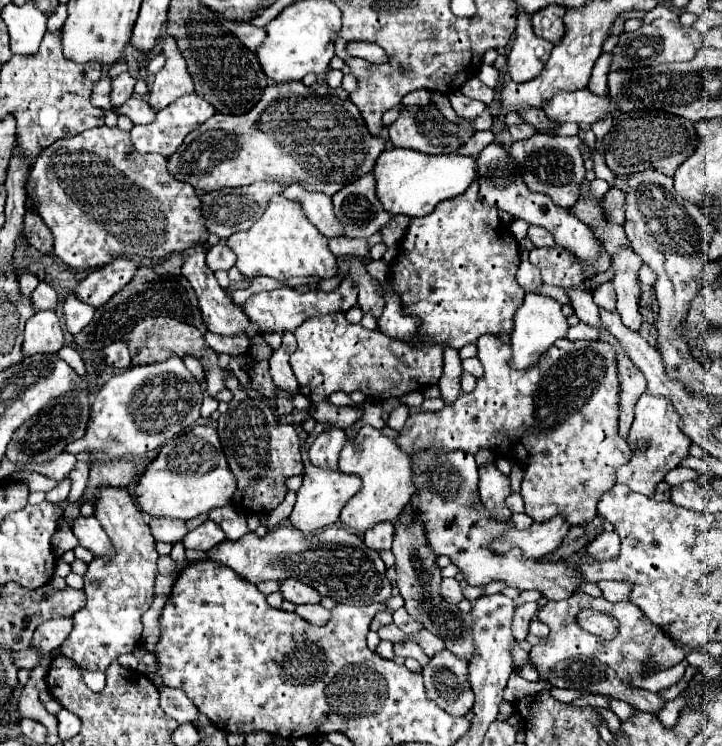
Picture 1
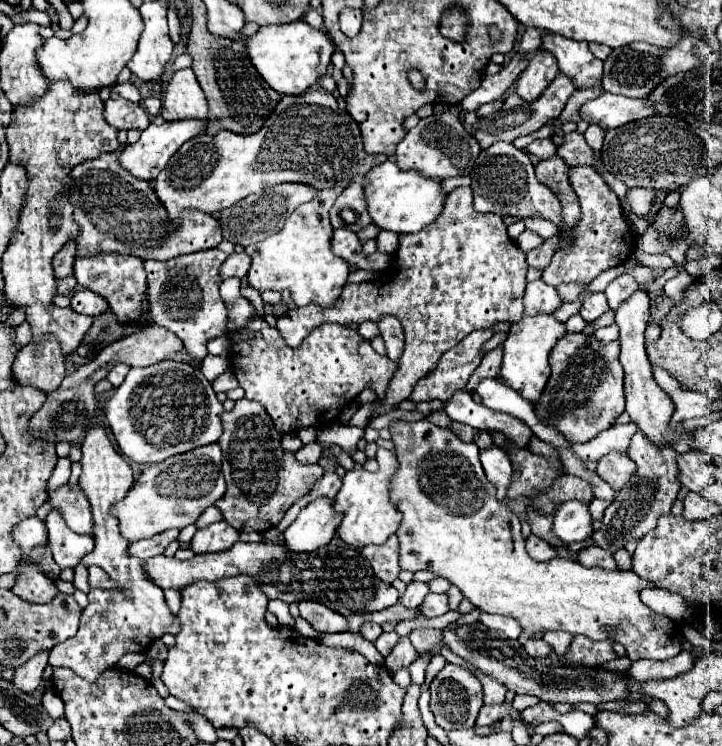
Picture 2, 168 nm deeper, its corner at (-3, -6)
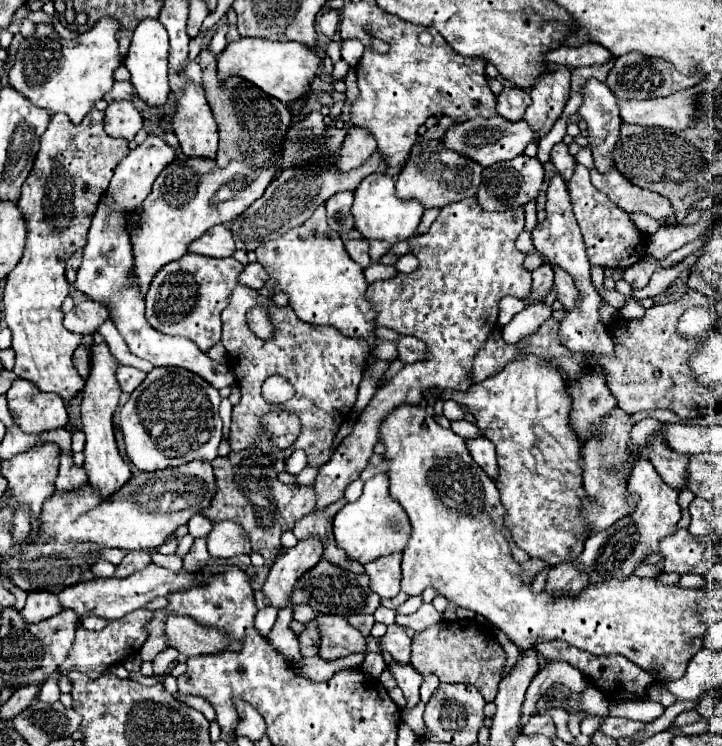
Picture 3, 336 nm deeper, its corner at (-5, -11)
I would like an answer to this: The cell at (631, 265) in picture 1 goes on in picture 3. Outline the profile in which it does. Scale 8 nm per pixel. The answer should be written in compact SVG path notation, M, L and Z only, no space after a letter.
M652 440L650 446L650 462L654 464L660 478L670 484L676 490L682 490L688 486L688 456L680 456L678 452L672 452L668 446L664 446L662 440Z

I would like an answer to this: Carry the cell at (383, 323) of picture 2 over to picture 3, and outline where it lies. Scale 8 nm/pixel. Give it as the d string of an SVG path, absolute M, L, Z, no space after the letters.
M402 336L398 340L398 350L400 350L400 360L404 364L412 364L416 360L426 358L426 344L420 342L418 338L412 338L412 336Z

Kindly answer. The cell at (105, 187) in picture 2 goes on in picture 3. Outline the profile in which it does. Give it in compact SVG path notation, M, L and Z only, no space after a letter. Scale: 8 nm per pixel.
M212 226L202 238L190 244L190 252L210 258L230 258L236 252L232 234L226 226Z

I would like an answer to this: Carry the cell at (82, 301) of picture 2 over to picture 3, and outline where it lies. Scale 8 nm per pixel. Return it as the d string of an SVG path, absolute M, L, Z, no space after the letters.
M82 300L66 316L64 326L74 334L94 334L108 320L108 310L94 300Z

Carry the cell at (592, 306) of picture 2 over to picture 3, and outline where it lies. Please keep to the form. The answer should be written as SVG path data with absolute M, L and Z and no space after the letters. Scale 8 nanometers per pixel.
M552 266L554 270L554 290L556 290L556 298L564 304L566 310L576 306L576 286L572 276L568 276L568 272L564 272L560 266Z

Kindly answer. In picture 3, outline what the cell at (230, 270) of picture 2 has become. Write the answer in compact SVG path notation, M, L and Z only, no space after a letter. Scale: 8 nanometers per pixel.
M258 262L256 264L248 264L244 268L244 272L240 274L240 284L248 286L248 288L254 288L254 290L260 290L266 280L268 280L268 274Z

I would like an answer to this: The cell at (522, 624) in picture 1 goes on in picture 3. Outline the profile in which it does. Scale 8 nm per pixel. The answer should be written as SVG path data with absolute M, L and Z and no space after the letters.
M548 662L532 680L528 692L526 692L526 700L522 704L522 718L520 718L520 730L528 724L528 720L538 712L538 700L546 694L548 688L552 688L552 684L562 684L572 692L582 692L586 688L586 680L584 676L580 676L580 672L576 672L576 668L572 668L570 664L564 662Z

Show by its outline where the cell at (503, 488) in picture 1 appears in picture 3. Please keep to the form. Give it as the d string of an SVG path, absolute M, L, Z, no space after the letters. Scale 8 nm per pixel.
M478 436L478 438L466 438L466 446L468 446L468 452L470 456L474 458L474 462L490 476L490 478L496 478L498 474L498 464L496 464L496 448L494 444L484 438L484 436Z

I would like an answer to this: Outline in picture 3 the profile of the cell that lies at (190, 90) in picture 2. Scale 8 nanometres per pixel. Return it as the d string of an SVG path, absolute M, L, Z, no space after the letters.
M194 82L188 84L178 100L174 114L174 134L188 158L216 158L218 132L204 90Z

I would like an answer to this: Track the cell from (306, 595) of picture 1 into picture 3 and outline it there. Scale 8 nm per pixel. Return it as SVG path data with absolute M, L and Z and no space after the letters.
M320 614L316 622L320 624L322 634L318 656L324 662L332 662L354 652L366 652L366 638L356 628L352 628L342 616Z

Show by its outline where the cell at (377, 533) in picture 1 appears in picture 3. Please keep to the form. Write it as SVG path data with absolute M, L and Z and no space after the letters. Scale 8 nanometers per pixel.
M402 554L382 556L372 564L366 564L366 574L370 578L370 588L380 598L394 598L400 592L400 560Z

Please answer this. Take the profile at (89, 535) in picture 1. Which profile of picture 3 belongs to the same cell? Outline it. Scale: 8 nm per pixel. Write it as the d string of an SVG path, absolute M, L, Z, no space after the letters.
M60 450L60 474L56 480L56 490L66 492L66 490L76 490L80 486L88 484L88 476L82 466L76 466L72 460L72 452Z

